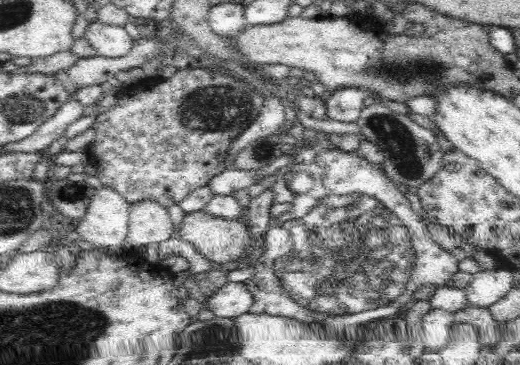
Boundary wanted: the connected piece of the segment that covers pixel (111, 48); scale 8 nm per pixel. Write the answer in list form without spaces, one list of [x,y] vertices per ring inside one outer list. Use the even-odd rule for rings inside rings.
[[[97,18],[85,30],[84,38],[105,58],[124,57],[134,47],[133,39],[122,26],[106,25]]]

